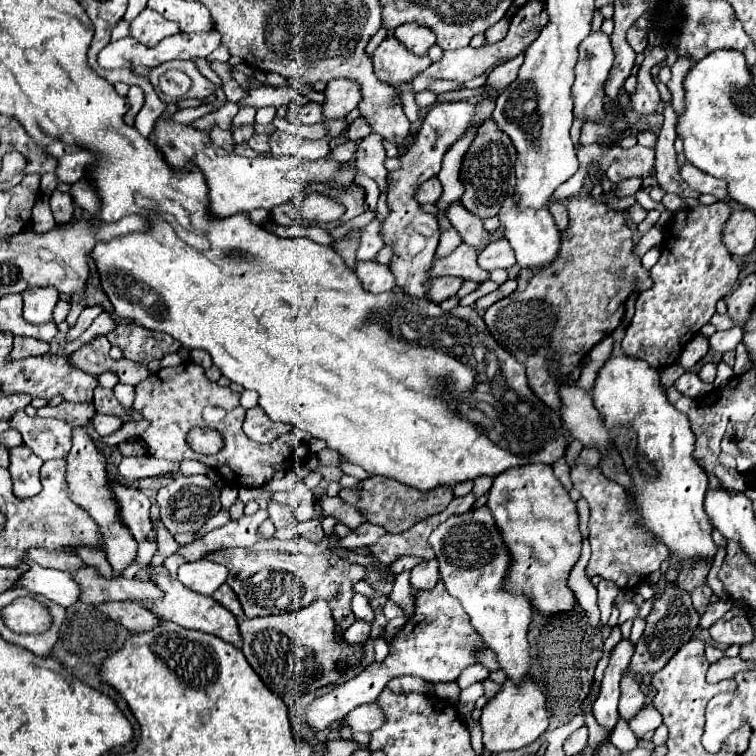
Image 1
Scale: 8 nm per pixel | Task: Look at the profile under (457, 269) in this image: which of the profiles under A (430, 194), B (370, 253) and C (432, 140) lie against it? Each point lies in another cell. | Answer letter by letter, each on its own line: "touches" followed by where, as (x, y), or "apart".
A: apart
B: apart
C: touches (431, 267)

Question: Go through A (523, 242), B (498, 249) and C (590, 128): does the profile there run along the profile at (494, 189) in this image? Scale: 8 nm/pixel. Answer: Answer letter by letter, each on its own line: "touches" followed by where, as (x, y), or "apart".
A: touches (502, 204)
B: apart
C: apart

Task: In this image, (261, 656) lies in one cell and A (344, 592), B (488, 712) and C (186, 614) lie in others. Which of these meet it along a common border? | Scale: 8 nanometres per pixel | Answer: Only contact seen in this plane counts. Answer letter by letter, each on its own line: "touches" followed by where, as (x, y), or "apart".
A: touches (302, 608)
B: apart
C: touches (239, 633)

